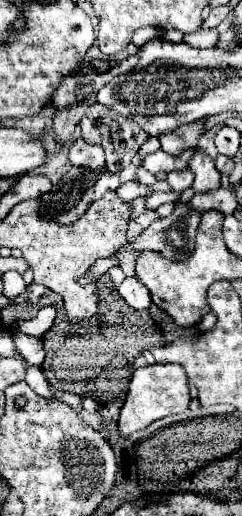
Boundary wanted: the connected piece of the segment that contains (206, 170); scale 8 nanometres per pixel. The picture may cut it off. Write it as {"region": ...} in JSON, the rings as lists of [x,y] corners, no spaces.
{"region":[[[195,152],[195,158],[191,158],[189,170],[195,174],[195,182],[193,182],[195,192],[209,192],[219,188],[221,174],[215,170],[215,162],[209,156]]]}

